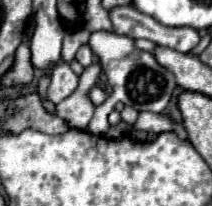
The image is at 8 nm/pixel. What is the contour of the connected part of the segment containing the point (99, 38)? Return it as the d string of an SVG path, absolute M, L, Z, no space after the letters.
M99 30L99 32L91 34L89 46L91 46L93 54L97 56L97 62L101 64L101 68L103 68L103 72L107 76L107 84L111 88L111 94L109 94L109 98L101 106L97 106L95 116L89 122L89 126L87 126L87 132L103 136L109 130L107 116L109 116L109 112L113 110L113 106L117 102L133 106L139 112L163 112L167 108L169 98L171 98L173 90L177 88L175 76L167 68L157 64L153 54L139 50L131 36L117 34L113 30L111 32Z

